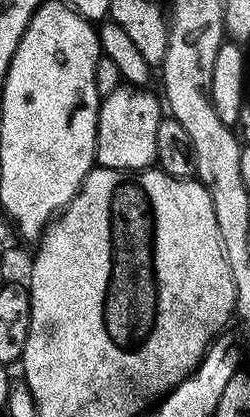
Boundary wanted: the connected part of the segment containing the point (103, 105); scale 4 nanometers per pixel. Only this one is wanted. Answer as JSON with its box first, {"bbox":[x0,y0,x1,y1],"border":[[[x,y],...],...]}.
{"bbox":[96,86,162,172],"border":[[[121,86],[100,102],[98,126],[96,127],[96,164],[101,168],[116,168],[120,172],[144,170],[155,161],[158,126],[162,119],[162,100],[144,86]]]}

